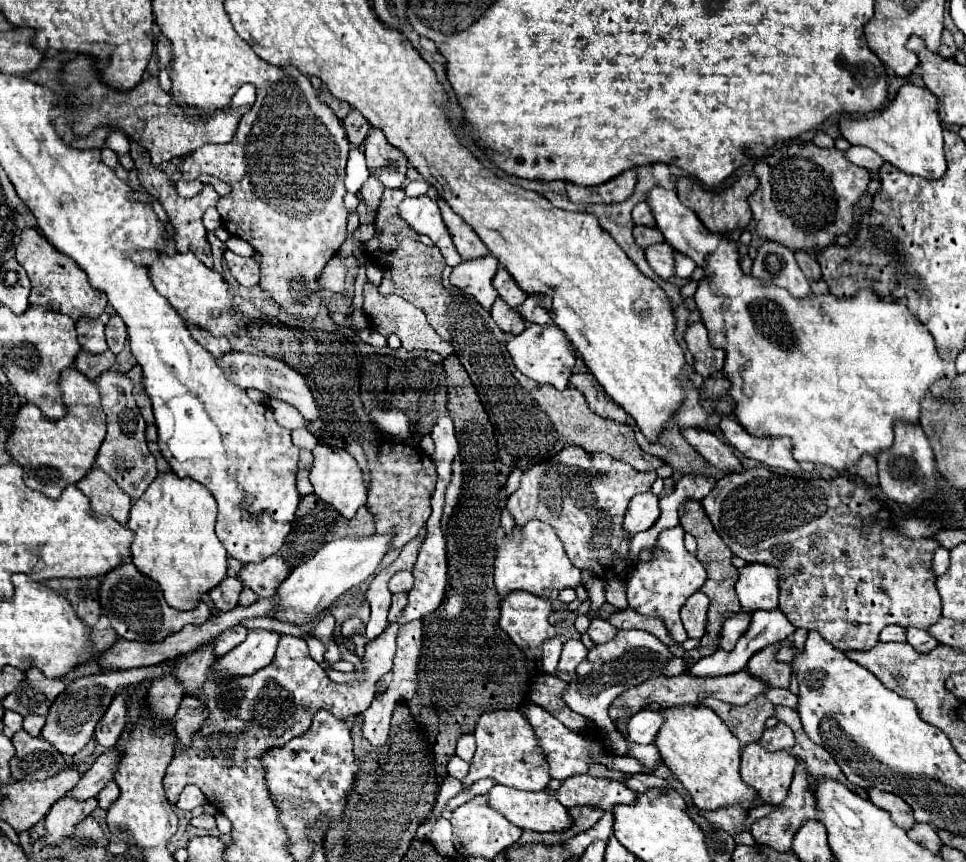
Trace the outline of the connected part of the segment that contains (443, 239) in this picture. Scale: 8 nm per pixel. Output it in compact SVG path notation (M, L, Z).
M423 195L423 197L415 197L415 199L409 199L409 197L403 199L403 203L399 205L399 215L419 235L429 235L435 241L435 245L439 247L447 265L455 267L463 261L453 245L453 239L451 239L445 223L443 223L441 211L431 197Z

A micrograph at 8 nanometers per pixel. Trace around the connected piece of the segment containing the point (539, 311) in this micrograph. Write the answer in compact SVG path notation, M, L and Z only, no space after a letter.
M529 295L519 307L517 307L517 313L529 321L529 323L537 323L537 325L549 325L551 323L551 315L539 305L541 297L533 297Z

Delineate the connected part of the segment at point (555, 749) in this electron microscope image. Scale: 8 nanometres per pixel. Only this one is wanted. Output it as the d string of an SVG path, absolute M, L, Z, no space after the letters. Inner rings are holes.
M525 701L519 711L527 717L529 725L533 727L535 731L535 737L537 737L537 743L539 743L539 749L541 753L545 755L547 763L549 763L549 777L551 779L567 779L571 775L577 775L577 773L587 773L590 763L602 763L613 771L623 771L623 773L637 773L637 771L645 771L645 767L635 759L635 757L617 756L610 754L603 749L601 743L591 743L587 737L583 737L581 733L575 733L575 731L569 731L561 721L557 721L553 715L549 715L545 709L541 709L539 705L531 703L531 701Z

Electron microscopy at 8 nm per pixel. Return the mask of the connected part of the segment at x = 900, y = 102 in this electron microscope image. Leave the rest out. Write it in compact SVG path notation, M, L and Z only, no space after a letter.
M903 85L895 99L875 117L859 117L859 119L841 119L839 121L841 135L851 145L863 145L873 149L883 157L883 161L891 163L903 173L919 175L925 179L937 179L945 175L945 151L943 151L943 127L937 115L937 97L917 85Z

